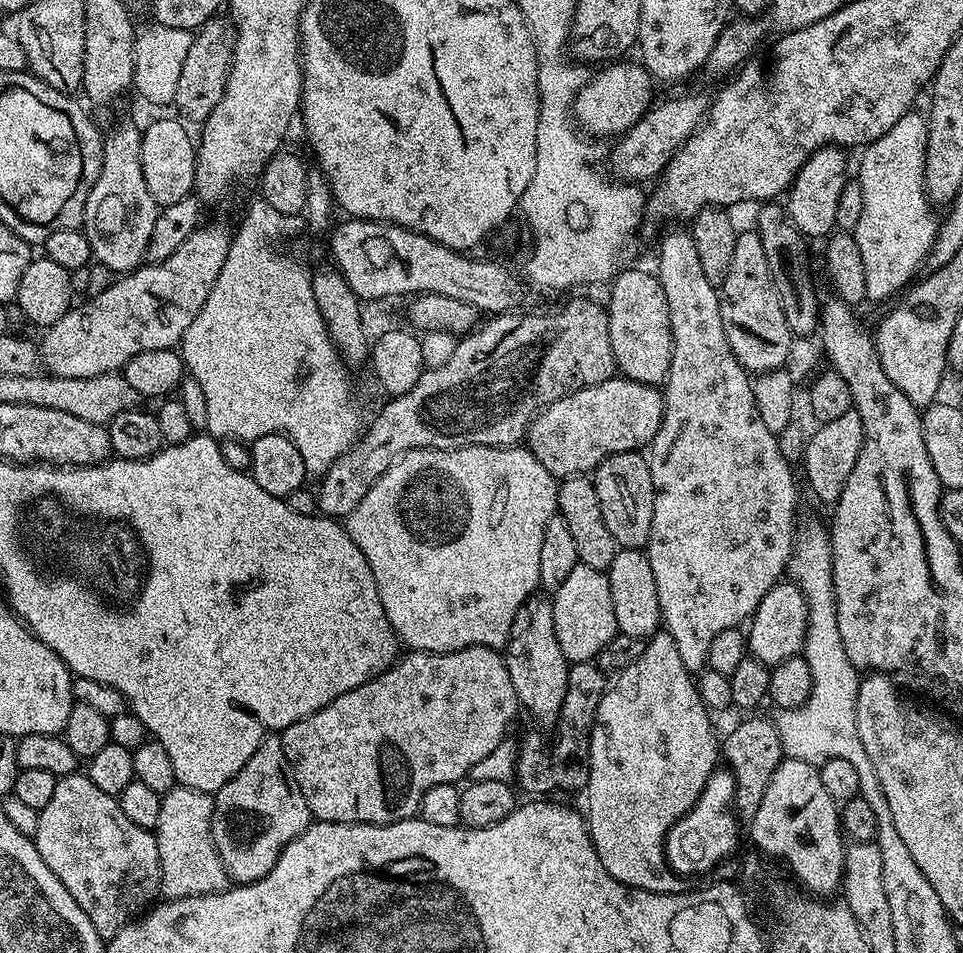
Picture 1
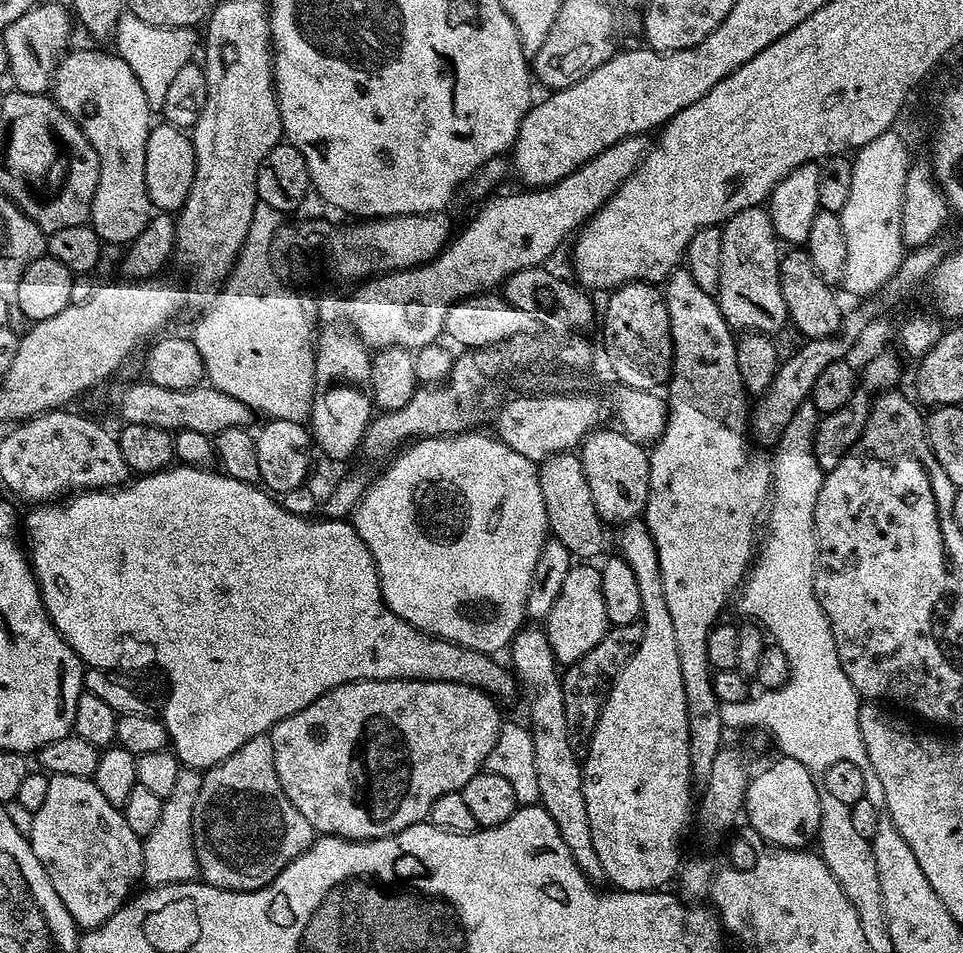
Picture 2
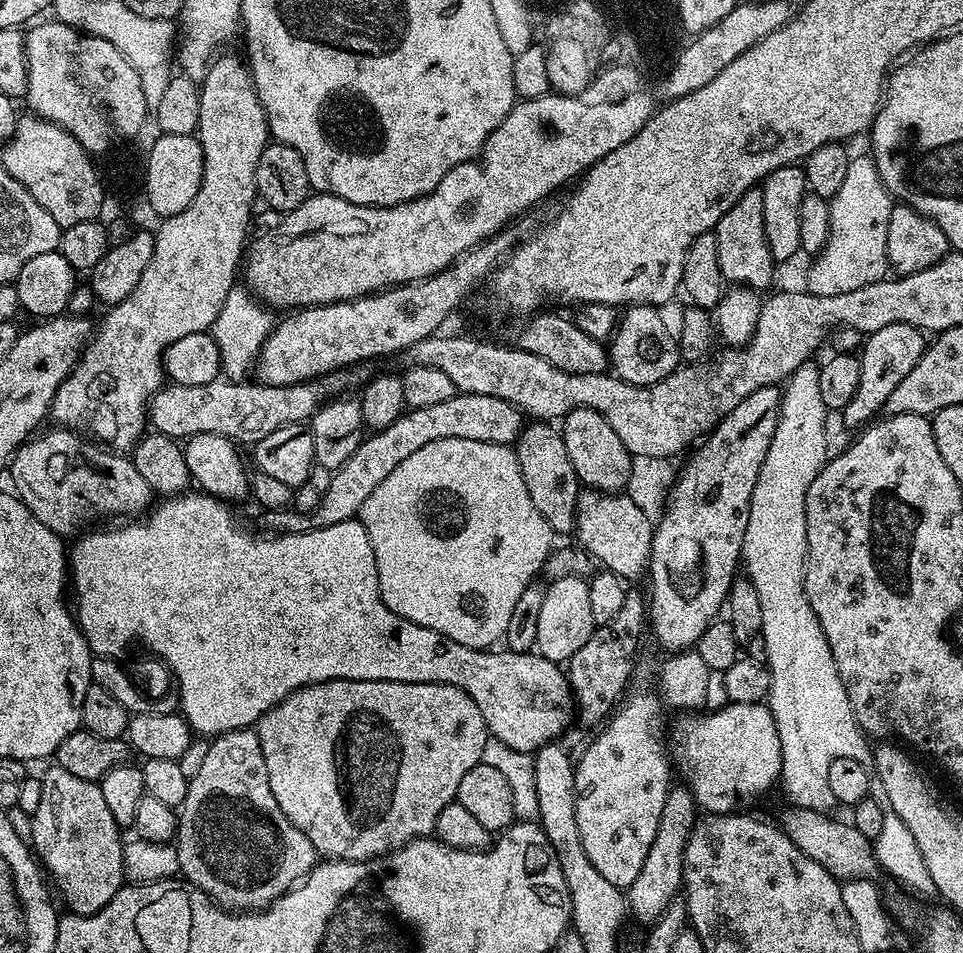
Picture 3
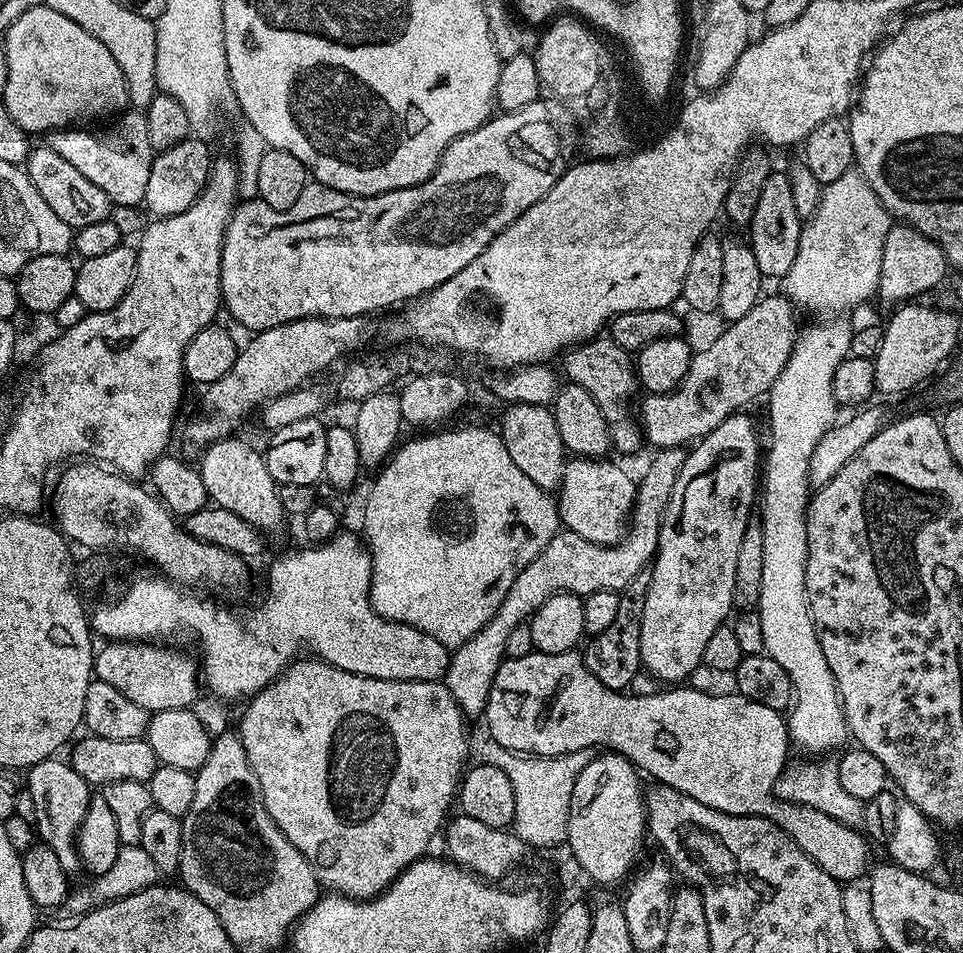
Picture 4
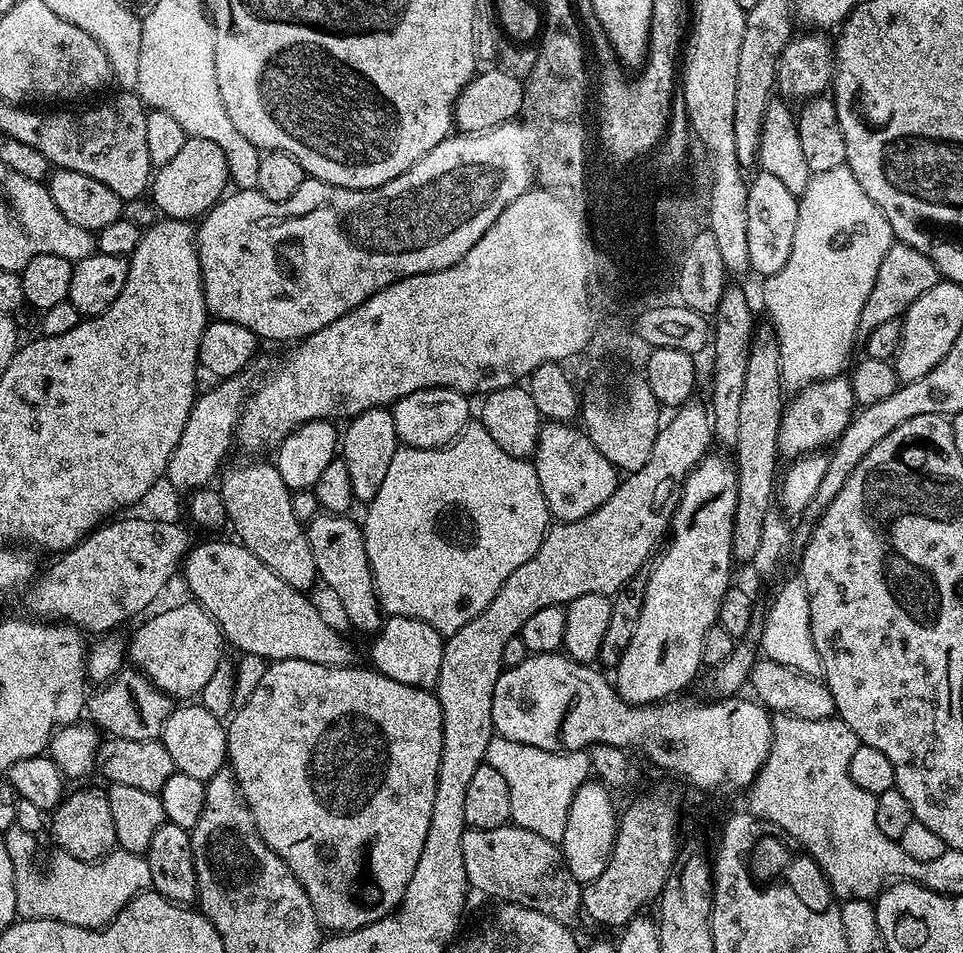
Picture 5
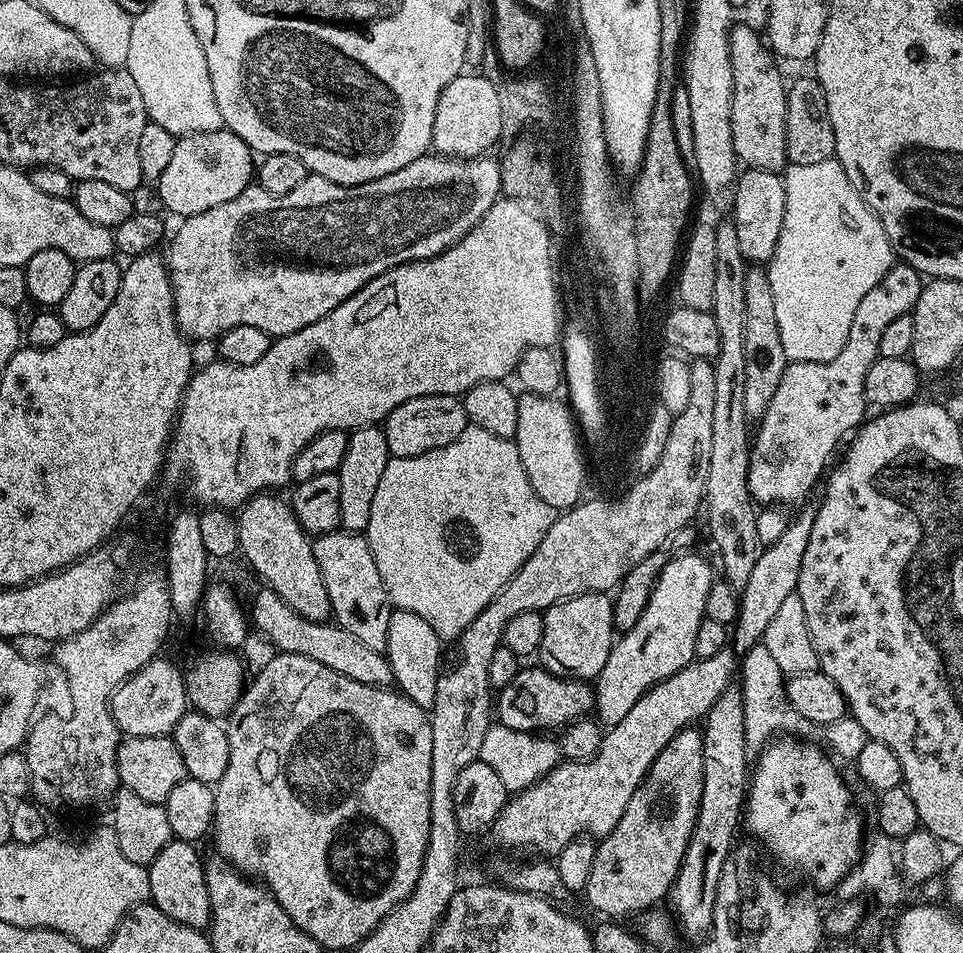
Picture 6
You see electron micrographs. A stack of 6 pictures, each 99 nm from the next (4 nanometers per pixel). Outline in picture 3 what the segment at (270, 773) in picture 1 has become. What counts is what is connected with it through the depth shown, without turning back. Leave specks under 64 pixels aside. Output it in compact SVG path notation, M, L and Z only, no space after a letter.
M252 728L223 732L209 743L206 758L202 758L202 766L198 766L198 770L191 773L186 798L180 803L174 847L178 854L179 875L198 890L205 892L215 904L233 912L259 912L261 908L270 907L282 894L297 887L318 863L318 853L310 838L306 838L306 834L302 834L302 830L298 830L298 826L294 826L294 822L290 822L290 818L282 814L282 806L278 806L278 798L274 798L274 790L270 790L270 778L266 778L266 758L262 758L262 746L258 742L258 734Z

